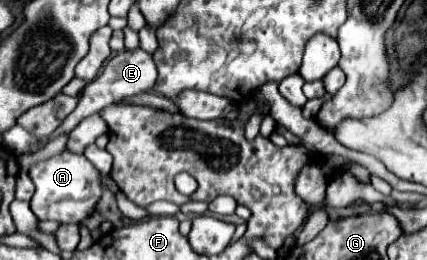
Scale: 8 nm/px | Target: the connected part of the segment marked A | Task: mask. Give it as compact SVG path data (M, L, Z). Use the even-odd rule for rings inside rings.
M63 150L57 156L51 156L43 162L33 164L29 170L29 178L35 184L35 194L31 198L31 210L39 220L79 224L97 212L97 206L103 194L101 174L83 154Z

